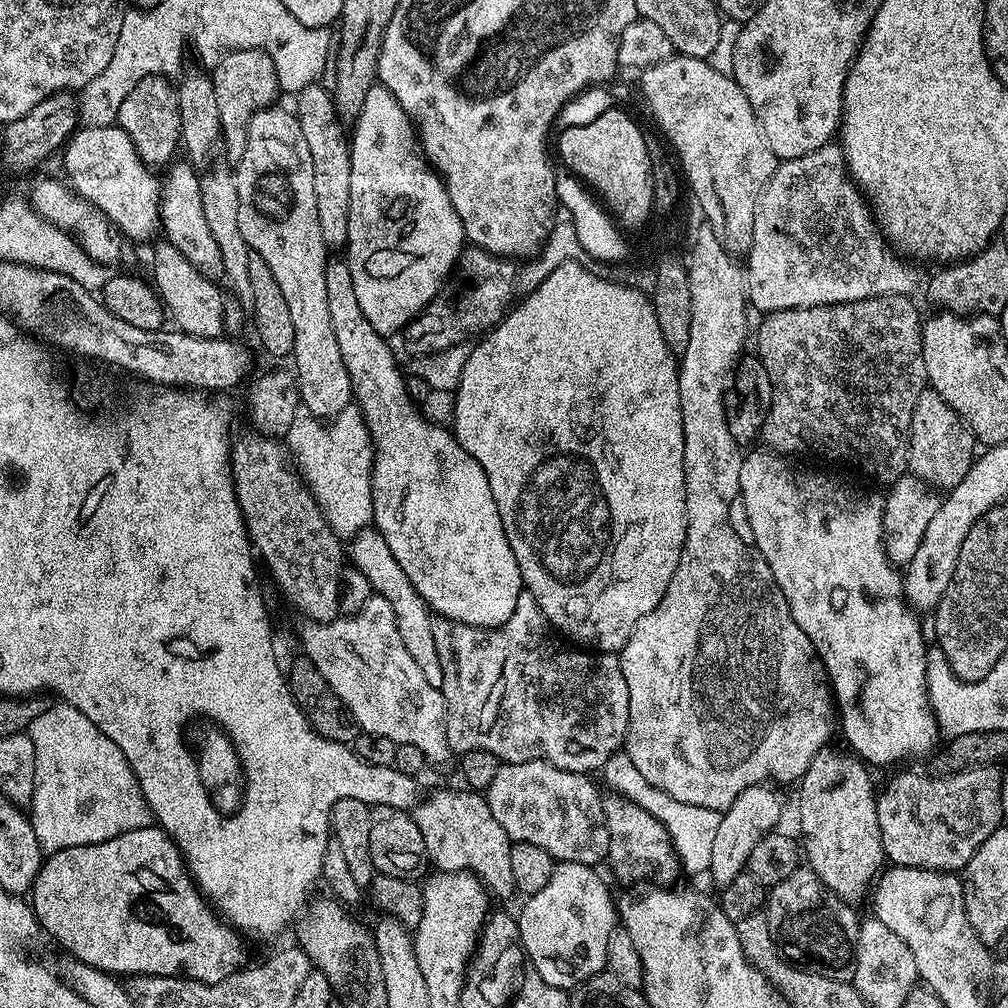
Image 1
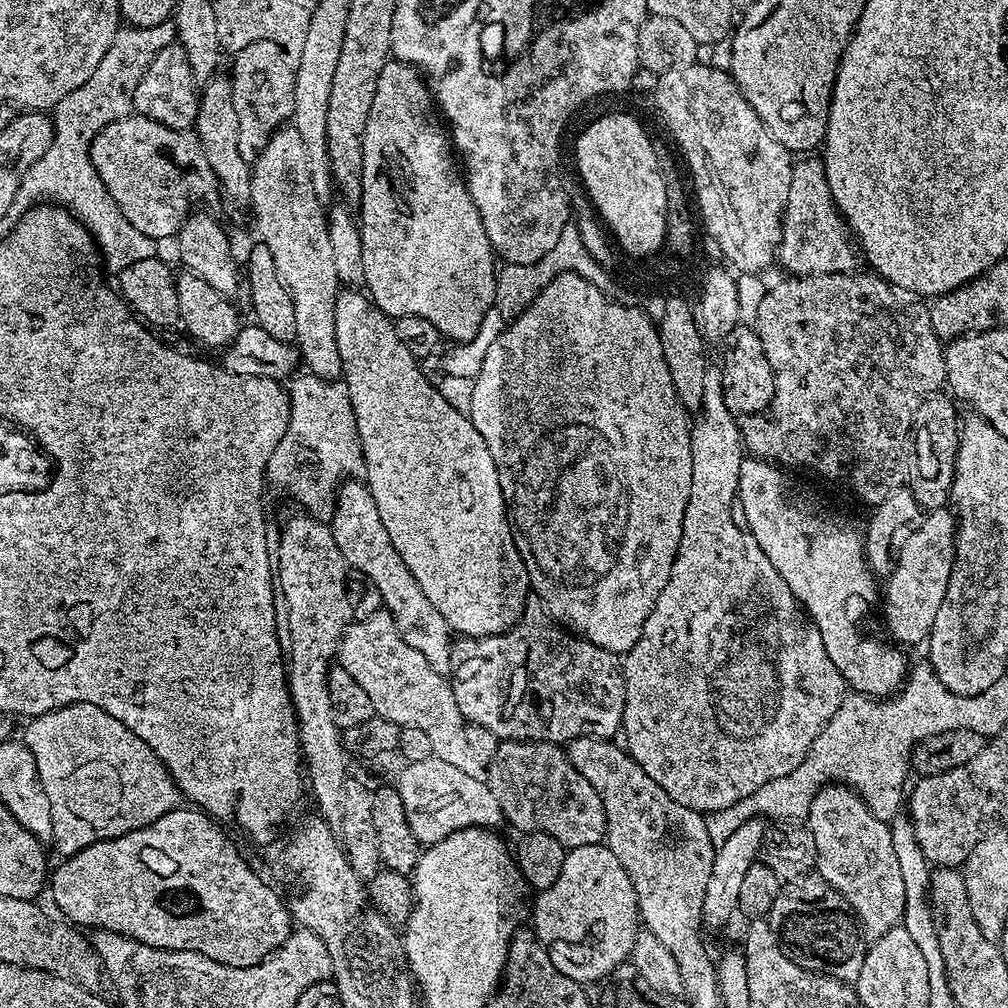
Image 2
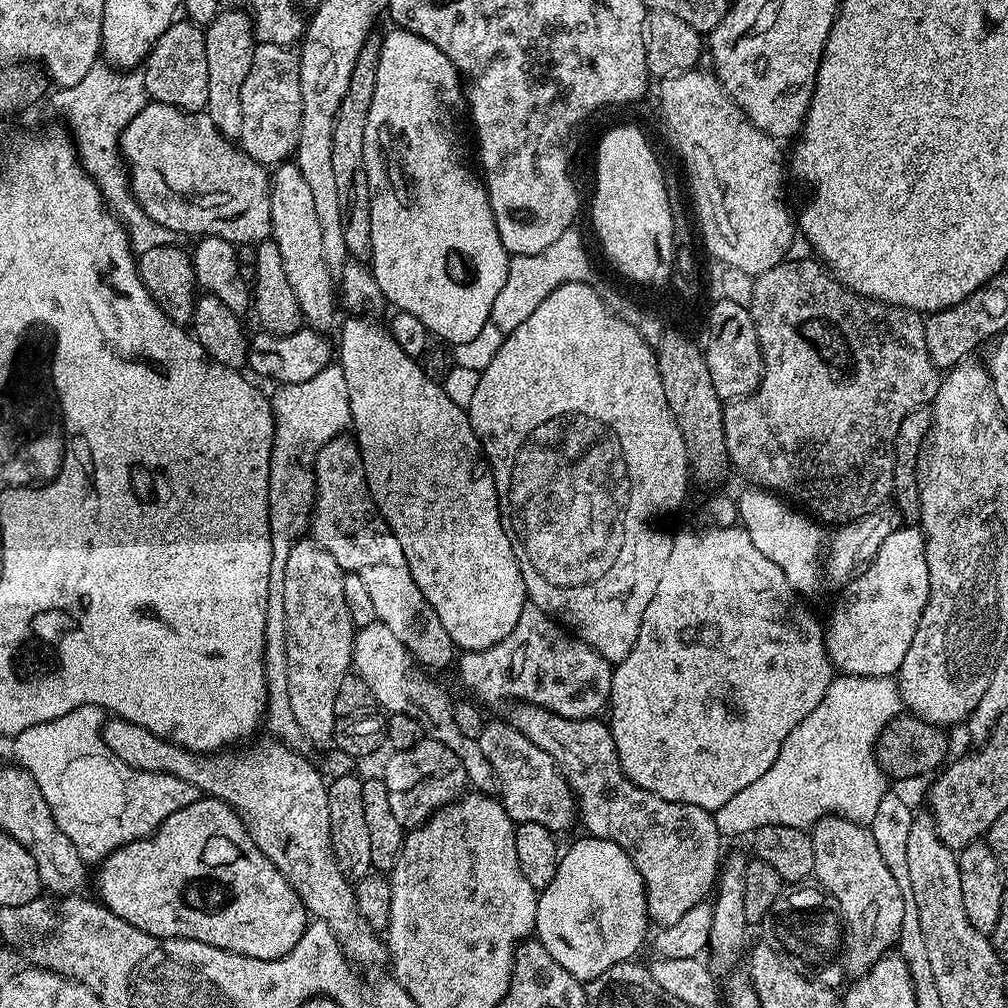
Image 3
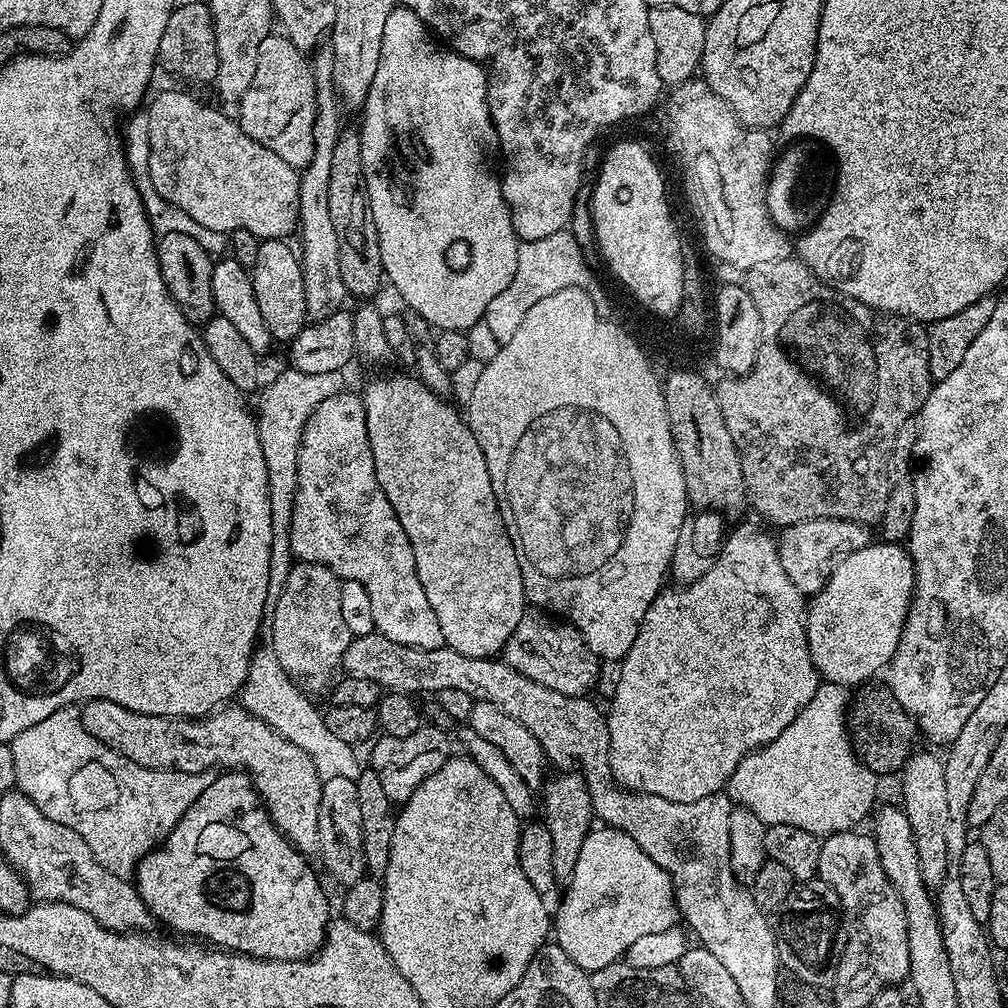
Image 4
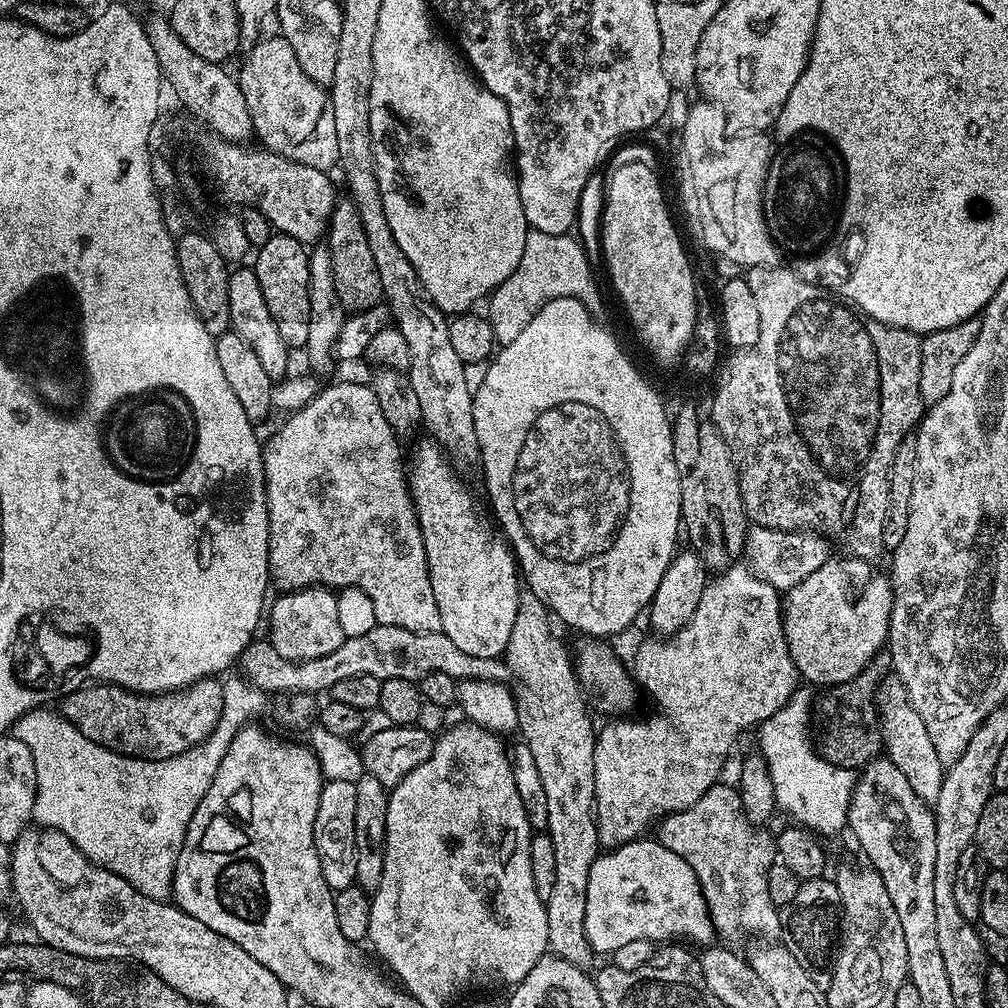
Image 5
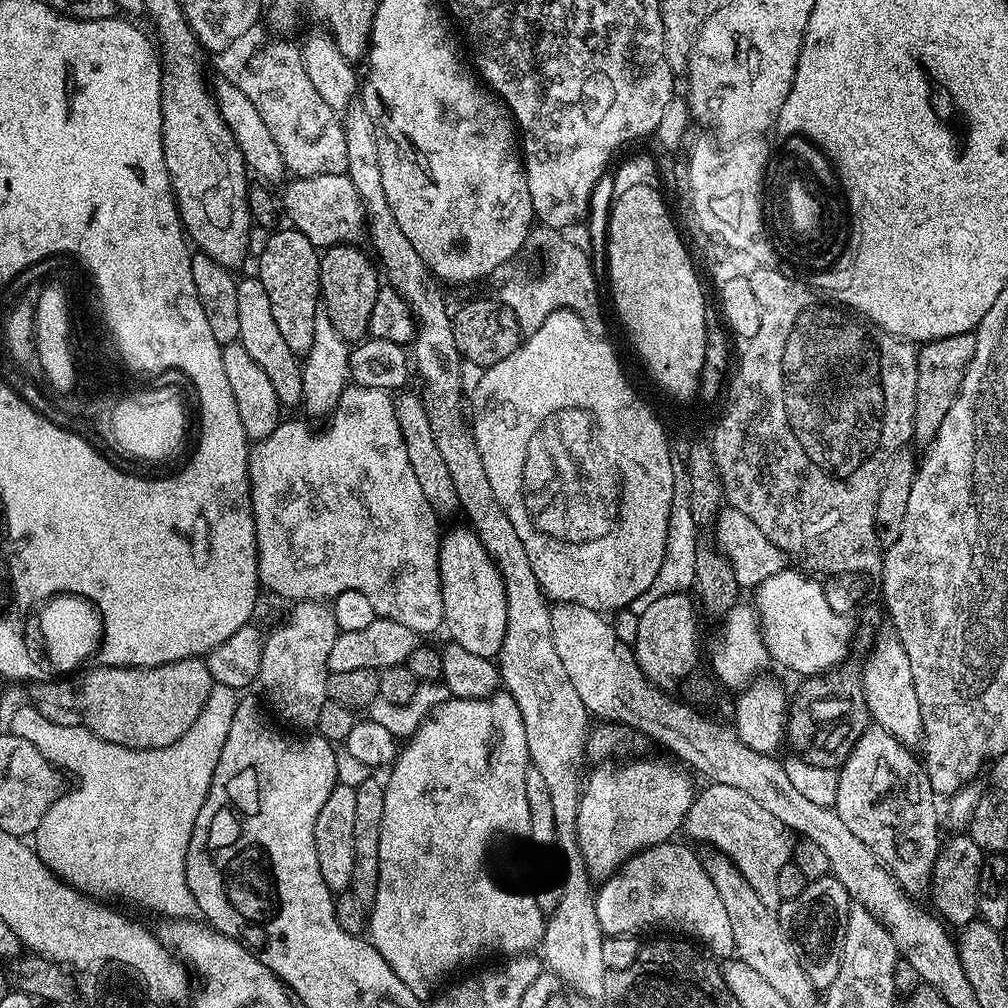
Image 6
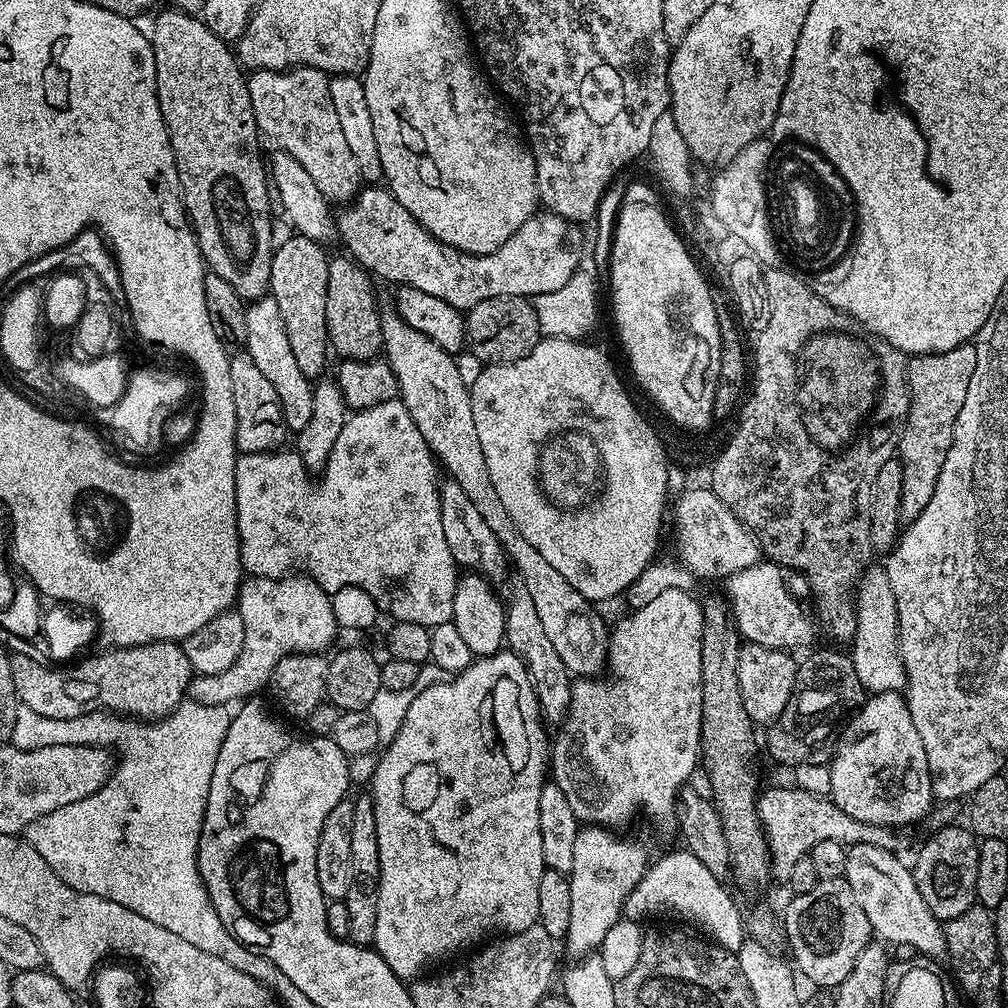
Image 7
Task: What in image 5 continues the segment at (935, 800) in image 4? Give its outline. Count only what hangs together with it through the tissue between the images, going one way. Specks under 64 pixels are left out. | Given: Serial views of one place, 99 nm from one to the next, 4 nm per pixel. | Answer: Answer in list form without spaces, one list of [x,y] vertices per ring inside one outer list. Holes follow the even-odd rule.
[[[895,674],[889,675],[881,682],[876,695],[876,705],[880,709],[880,731],[884,734],[883,751],[887,759],[892,760],[898,770],[902,770],[906,782],[910,782],[910,790],[914,790],[918,798],[926,802],[935,802],[938,790],[942,790],[946,766],[934,751],[934,742],[930,742],[926,722],[922,722],[918,710],[914,710],[906,686],[902,686]]]

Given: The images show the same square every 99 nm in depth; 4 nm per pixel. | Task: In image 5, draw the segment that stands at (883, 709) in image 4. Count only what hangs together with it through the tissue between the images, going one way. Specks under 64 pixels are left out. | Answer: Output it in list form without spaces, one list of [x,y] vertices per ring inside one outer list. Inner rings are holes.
[[[882,650],[870,661],[866,667],[850,682],[831,685],[824,697],[819,697],[818,712],[820,708],[820,740],[818,736],[818,751],[832,764],[843,768],[862,770],[881,755],[884,747],[884,734],[880,731],[880,709],[876,705],[876,695],[880,684],[889,675],[892,667],[892,656],[887,650]]]

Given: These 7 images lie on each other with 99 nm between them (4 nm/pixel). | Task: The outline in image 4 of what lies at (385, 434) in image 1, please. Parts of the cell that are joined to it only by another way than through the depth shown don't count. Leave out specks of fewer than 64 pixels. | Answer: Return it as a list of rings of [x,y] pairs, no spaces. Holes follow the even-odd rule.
[[[415,375],[376,376],[365,386],[362,399],[366,410],[366,434],[370,438],[370,454],[374,454],[374,470],[378,478],[378,486],[382,486],[398,522],[402,522],[402,530],[406,530],[406,538],[410,538],[410,550],[414,550],[414,566],[418,570],[418,582],[422,582],[422,590],[426,590],[430,610],[434,610],[434,615],[438,617],[438,626],[442,630],[445,645],[460,654],[476,659],[486,659],[503,653],[504,644],[514,634],[515,627],[522,620],[526,609],[526,597],[522,570],[518,566],[518,554],[504,525],[498,498],[494,494],[494,482],[490,482],[490,470],[486,470],[486,454],[482,454],[482,446],[478,446],[478,438],[474,438],[474,434],[468,428],[467,419],[461,413],[459,416],[444,401],[443,395],[433,392]]]

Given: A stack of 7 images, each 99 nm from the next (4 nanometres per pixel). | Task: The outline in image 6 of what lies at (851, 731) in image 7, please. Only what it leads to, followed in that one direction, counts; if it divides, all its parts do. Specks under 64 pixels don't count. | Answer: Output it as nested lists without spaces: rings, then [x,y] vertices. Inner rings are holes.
[[[869,726],[862,734],[862,738],[858,738],[858,742],[854,746],[854,750],[850,754],[850,758],[846,758],[846,762],[838,769],[838,798],[834,805],[838,818],[842,818],[842,822],[846,822],[851,832],[858,838],[862,838],[862,842],[866,842],[866,846],[870,846],[870,850],[874,850],[874,854],[882,861],[891,872],[893,878],[901,885],[901,887],[912,898],[918,897],[919,892],[927,893],[932,882],[932,871],[934,870],[934,862],[938,858],[942,847],[942,839],[940,840],[940,820],[942,824],[942,816],[936,813],[937,793],[933,792],[930,786],[930,778],[924,773],[923,763],[915,756],[913,749],[907,744],[898,742],[898,738],[894,738],[894,734],[890,734],[882,728]]]

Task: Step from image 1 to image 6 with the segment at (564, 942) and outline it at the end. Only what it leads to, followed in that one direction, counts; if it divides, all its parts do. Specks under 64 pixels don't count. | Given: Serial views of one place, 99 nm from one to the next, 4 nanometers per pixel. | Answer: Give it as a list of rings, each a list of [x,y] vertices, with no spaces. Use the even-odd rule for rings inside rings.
[[[676,843],[637,852],[595,889],[600,931],[605,936],[631,936],[640,932],[679,934],[697,945],[705,944],[700,946],[713,957],[731,957],[736,947],[726,905],[718,898],[718,890],[714,890],[714,882],[710,882],[701,857]]]

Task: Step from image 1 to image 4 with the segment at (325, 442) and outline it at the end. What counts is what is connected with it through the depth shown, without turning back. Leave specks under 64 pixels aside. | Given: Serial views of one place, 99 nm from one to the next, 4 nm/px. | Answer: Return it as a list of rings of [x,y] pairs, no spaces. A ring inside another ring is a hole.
[[[291,366],[285,368],[285,372],[278,373],[268,385],[265,383],[263,387],[259,389],[258,397],[260,396],[260,401],[257,402],[256,408],[254,404],[254,419],[256,421],[256,429],[258,430],[258,442],[262,442],[262,458],[266,458],[266,474],[268,475],[270,510],[273,510],[273,508],[290,508],[294,510],[294,498],[296,497],[296,487],[298,486],[298,450],[300,449],[300,439],[304,433],[306,422],[310,418],[310,414],[314,414],[314,410],[318,410],[318,406],[322,406],[322,402],[326,402],[326,398],[334,398],[334,394],[343,392],[346,388],[346,384],[344,384],[343,380],[345,377],[338,372],[331,372],[330,374],[302,374],[301,372],[297,371],[296,368]]]

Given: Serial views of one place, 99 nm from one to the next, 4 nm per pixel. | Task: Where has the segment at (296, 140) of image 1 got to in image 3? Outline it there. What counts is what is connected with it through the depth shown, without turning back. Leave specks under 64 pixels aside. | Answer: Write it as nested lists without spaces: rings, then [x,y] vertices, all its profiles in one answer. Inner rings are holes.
[[[285,162],[271,173],[270,218],[272,219],[270,238],[278,246],[278,254],[282,254],[282,266],[286,269],[286,279],[294,290],[294,298],[298,298],[303,323],[318,332],[327,333],[332,319],[336,316],[336,308],[338,309],[338,292],[334,287],[334,273],[326,266],[326,254],[322,254],[322,226],[318,226],[318,213],[314,211],[314,197],[310,195],[306,178],[302,178],[302,170],[298,170],[295,162]]]

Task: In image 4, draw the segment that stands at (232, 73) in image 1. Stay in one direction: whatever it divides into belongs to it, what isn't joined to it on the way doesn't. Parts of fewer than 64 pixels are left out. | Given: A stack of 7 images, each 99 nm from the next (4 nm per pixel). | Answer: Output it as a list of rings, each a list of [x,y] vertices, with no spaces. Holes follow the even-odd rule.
[[[269,34],[262,38],[262,46],[258,46],[258,70],[254,70],[254,82],[246,90],[238,105],[238,119],[242,130],[254,138],[254,142],[262,142],[266,150],[274,150],[282,162],[290,167],[302,170],[314,158],[314,118],[316,117],[316,80],[312,76],[312,65],[305,53],[299,52],[283,34]]]

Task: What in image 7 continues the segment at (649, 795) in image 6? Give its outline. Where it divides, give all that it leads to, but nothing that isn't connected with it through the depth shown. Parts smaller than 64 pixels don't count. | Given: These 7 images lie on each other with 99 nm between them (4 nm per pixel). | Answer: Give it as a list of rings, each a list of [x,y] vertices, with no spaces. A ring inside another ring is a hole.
[[[584,826],[574,838],[574,866],[567,873],[570,882],[570,926],[566,943],[573,957],[583,958],[599,949],[610,926],[624,916],[626,898],[638,886],[650,863],[648,848],[640,840],[627,840],[615,831]]]

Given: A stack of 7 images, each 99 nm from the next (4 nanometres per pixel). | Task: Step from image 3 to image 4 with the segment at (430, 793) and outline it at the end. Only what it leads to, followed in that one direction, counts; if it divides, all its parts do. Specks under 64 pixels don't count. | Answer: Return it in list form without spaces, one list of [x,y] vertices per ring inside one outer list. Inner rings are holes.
[[[422,724],[418,730],[405,738],[381,735],[375,739],[372,746],[370,768],[378,774],[383,789],[394,804],[407,801],[417,786],[430,774],[436,773],[452,754],[447,734],[428,724]]]

